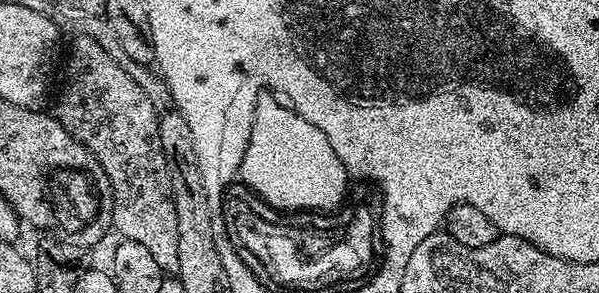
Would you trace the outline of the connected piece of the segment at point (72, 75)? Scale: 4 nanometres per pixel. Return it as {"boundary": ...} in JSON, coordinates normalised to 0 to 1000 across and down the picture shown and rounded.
{"boundary":[[[159,119],[129,123],[120,137],[90,392],[125,478],[160,529],[170,580],[177,580],[187,638],[187,778],[200,788],[205,816],[244,840],[275,935],[292,935],[297,922],[297,730],[290,730],[277,526],[270,526],[270,485],[264,471],[267,396],[239,294],[162,137]]]}

